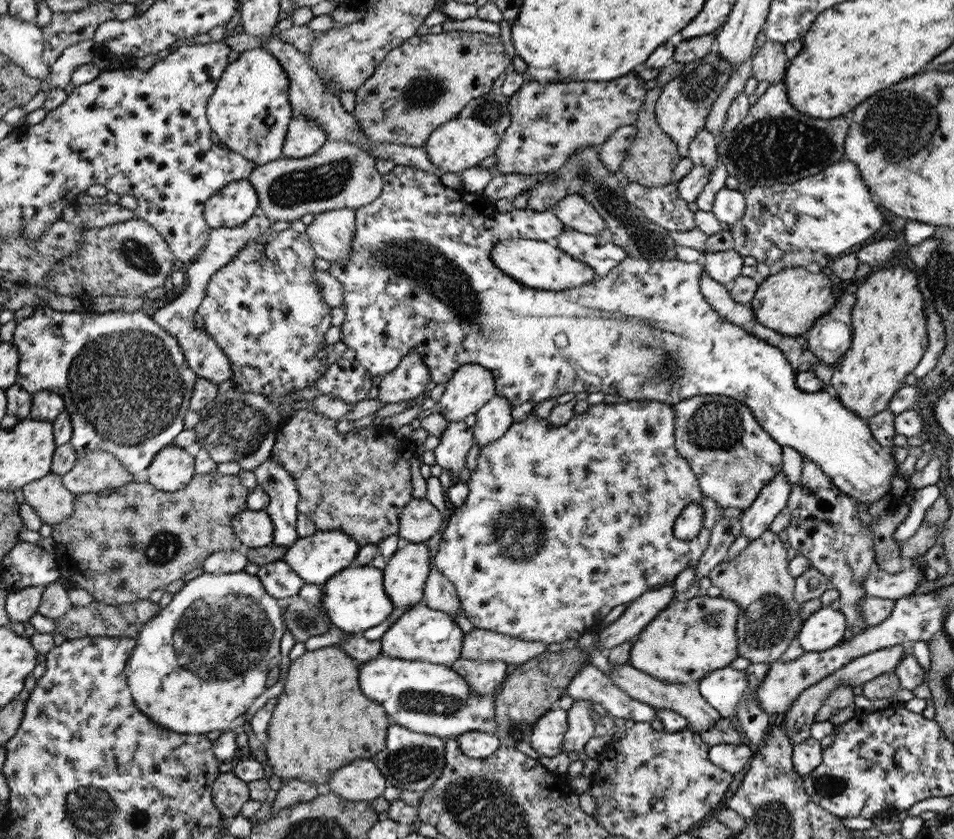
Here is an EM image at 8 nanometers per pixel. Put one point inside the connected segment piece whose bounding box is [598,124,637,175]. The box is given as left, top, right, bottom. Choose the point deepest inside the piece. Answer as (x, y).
(612, 151)

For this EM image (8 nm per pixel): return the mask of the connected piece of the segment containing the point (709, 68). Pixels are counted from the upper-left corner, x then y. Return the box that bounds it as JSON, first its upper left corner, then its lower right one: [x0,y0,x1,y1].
[655,49,732,159]

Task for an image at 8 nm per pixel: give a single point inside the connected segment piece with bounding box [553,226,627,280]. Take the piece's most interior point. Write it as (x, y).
(602, 256)

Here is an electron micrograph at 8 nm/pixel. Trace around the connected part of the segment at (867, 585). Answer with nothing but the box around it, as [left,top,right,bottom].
[862,563,924,600]

